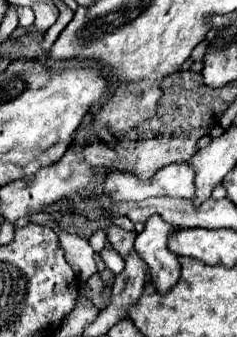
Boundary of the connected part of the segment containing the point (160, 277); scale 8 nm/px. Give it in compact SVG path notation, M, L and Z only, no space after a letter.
M150 217L134 243L136 253L146 261L150 269L150 283L160 293L168 293L180 279L178 257L166 247L166 237L172 229L174 227L162 217Z

